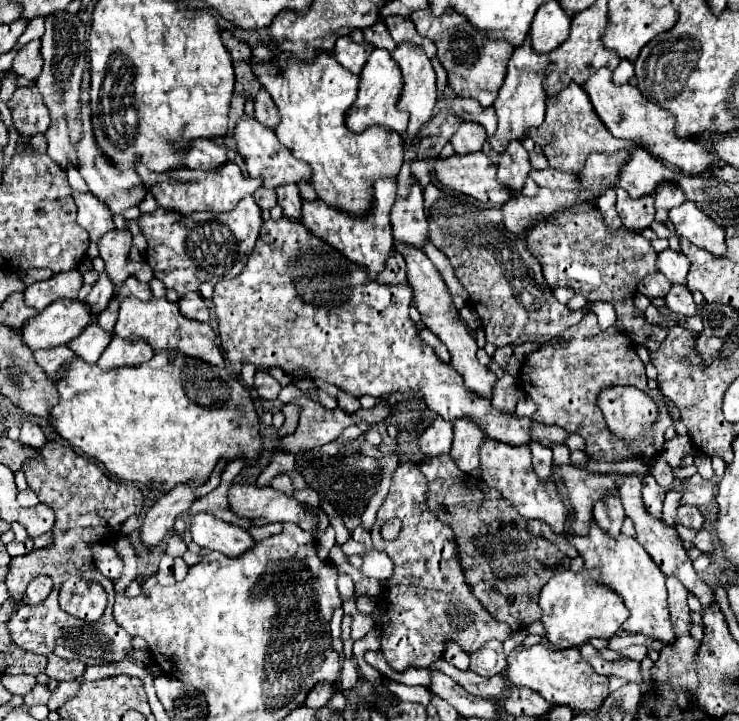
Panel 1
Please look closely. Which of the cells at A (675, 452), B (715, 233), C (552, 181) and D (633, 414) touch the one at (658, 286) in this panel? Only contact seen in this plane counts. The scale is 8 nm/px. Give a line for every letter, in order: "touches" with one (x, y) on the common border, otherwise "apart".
A: apart
B: apart
C: apart
D: apart

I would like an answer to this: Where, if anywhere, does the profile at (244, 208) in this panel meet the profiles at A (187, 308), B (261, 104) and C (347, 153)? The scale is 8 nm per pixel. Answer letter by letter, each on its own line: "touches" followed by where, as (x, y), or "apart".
A: touches (188, 291)
B: apart
C: apart

